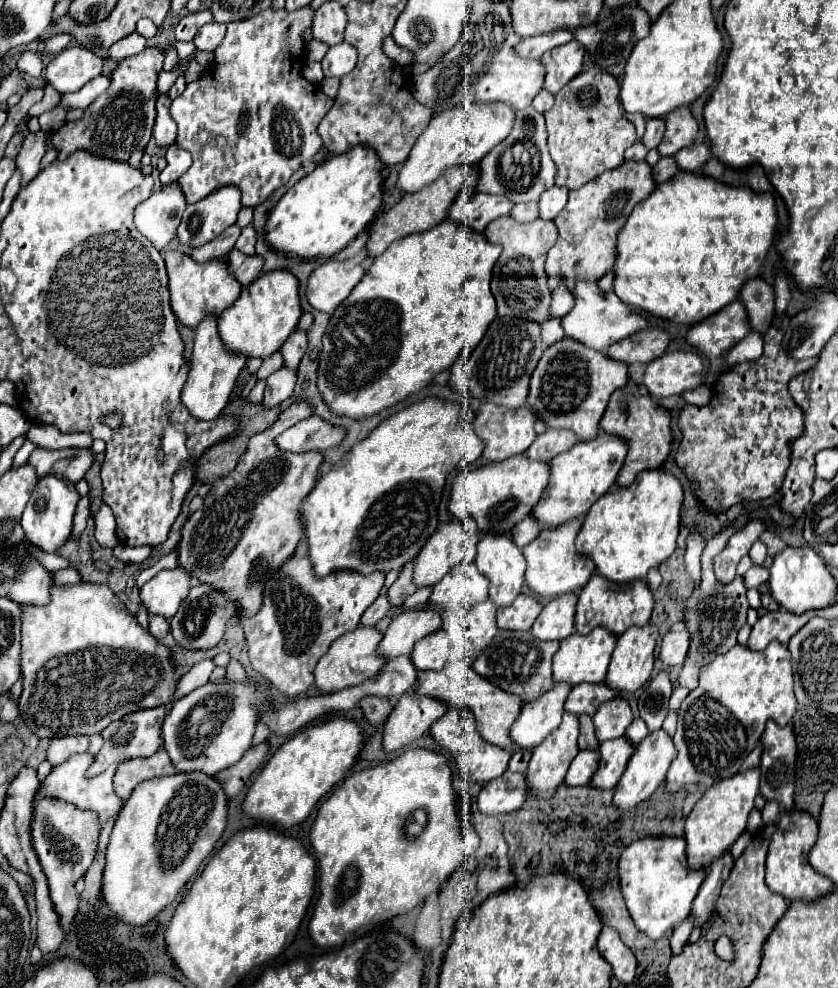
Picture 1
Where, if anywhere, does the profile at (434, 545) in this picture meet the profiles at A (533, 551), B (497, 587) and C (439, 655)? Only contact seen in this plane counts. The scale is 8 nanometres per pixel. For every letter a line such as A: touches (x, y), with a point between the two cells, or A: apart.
A: apart
B: touches (476, 549)
C: apart

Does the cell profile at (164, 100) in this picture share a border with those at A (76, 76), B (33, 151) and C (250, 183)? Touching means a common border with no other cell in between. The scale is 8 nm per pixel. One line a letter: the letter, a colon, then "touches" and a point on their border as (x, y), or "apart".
A: apart
B: apart
C: touches (173, 120)

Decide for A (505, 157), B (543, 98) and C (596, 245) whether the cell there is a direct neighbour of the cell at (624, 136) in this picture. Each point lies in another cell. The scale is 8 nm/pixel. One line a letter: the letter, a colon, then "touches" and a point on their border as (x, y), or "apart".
A: touches (548, 150)
B: touches (552, 106)
C: touches (597, 175)

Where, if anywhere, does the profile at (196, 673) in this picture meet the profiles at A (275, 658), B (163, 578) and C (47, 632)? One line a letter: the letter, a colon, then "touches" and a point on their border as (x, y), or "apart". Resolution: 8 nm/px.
A: apart
B: apart
C: touches (176, 688)

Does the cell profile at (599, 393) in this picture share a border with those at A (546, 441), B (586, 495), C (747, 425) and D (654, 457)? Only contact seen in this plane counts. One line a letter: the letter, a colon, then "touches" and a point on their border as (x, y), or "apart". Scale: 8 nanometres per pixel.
A: touches (565, 428)
B: touches (590, 438)
C: apart
D: touches (608, 402)

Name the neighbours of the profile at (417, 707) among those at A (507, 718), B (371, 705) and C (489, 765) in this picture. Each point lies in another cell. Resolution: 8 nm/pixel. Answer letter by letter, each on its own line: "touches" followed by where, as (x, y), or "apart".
A: touches (430, 697)
B: touches (389, 715)
C: touches (438, 718)

